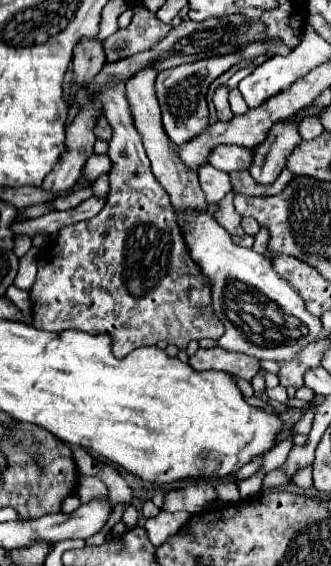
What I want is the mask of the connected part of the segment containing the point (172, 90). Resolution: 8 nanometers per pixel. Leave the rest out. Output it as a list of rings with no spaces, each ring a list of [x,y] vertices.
[[[251,43],[251,47],[243,47],[243,51],[235,51],[235,55],[219,55],[215,59],[203,59],[199,63],[189,63],[189,65],[179,65],[167,71],[161,71],[157,75],[155,81],[155,91],[157,91],[157,99],[161,105],[161,115],[163,115],[163,129],[169,137],[171,143],[175,145],[183,145],[189,139],[197,137],[199,133],[205,131],[205,127],[209,125],[209,109],[207,109],[207,101],[205,101],[205,93],[209,89],[209,85],[227,69],[231,69],[233,65],[237,65],[241,59],[253,59],[257,55],[263,55],[265,51],[273,51],[275,55],[287,55],[291,53],[291,49],[283,43]]]

